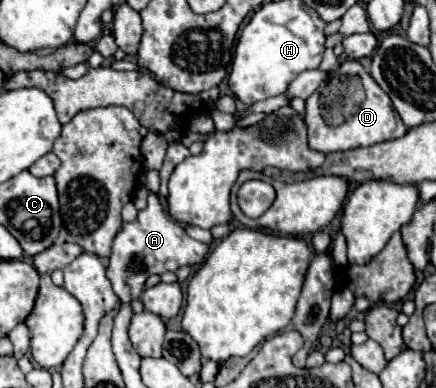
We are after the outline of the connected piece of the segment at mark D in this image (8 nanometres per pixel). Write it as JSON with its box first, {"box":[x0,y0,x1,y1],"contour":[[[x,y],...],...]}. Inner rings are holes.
{"box":[306,60,406,152],"contour":[[[348,60],[334,70],[326,82],[306,100],[306,124],[308,124],[308,142],[312,150],[318,152],[340,152],[360,146],[372,146],[390,138],[400,138],[406,134],[406,126],[392,108],[390,96],[372,80],[372,76],[362,68],[358,60]],[[362,82],[362,86],[360,86]],[[320,100],[320,106],[318,106]],[[326,120],[328,124],[326,124]]]}

